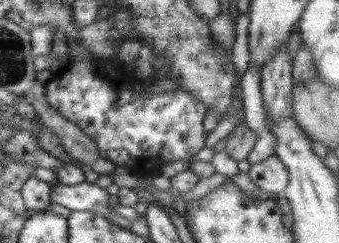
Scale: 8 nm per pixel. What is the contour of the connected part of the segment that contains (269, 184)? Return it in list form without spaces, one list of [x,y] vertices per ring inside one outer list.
[[[276,155],[258,164],[250,165],[247,173],[262,192],[281,195],[287,189],[289,172],[286,165]]]

